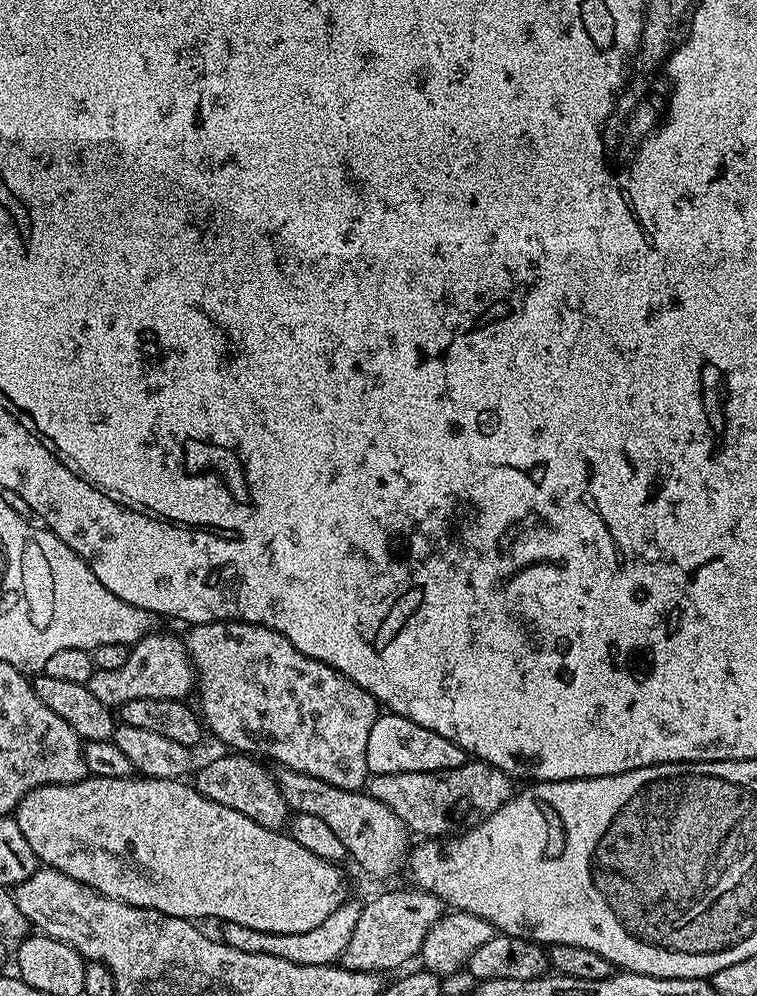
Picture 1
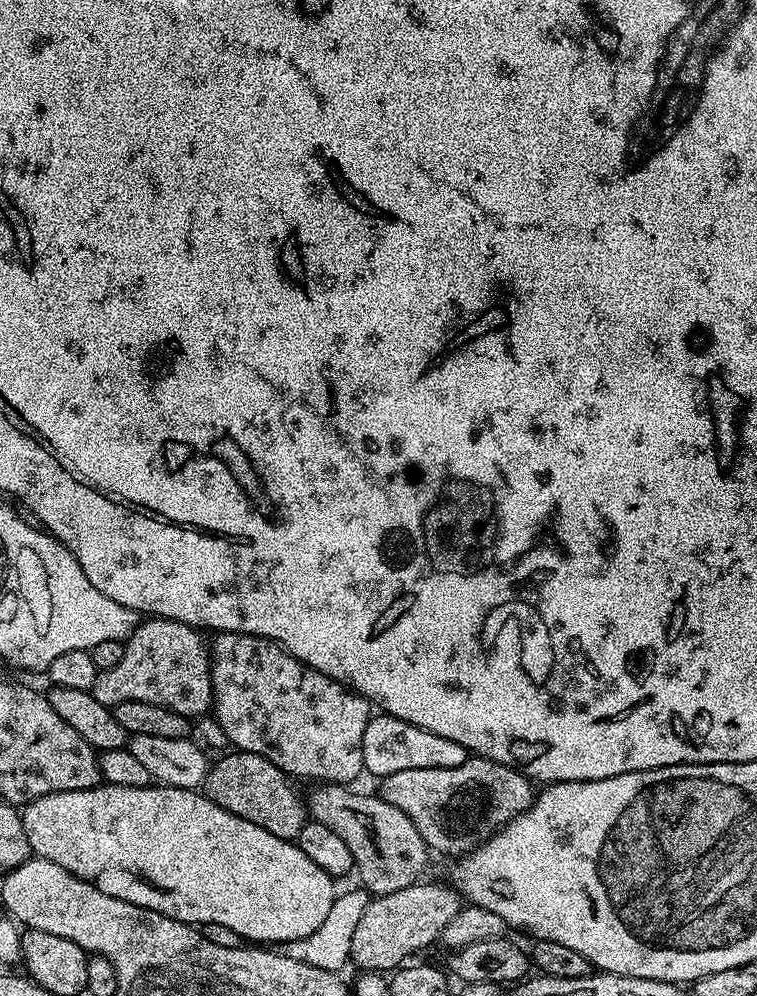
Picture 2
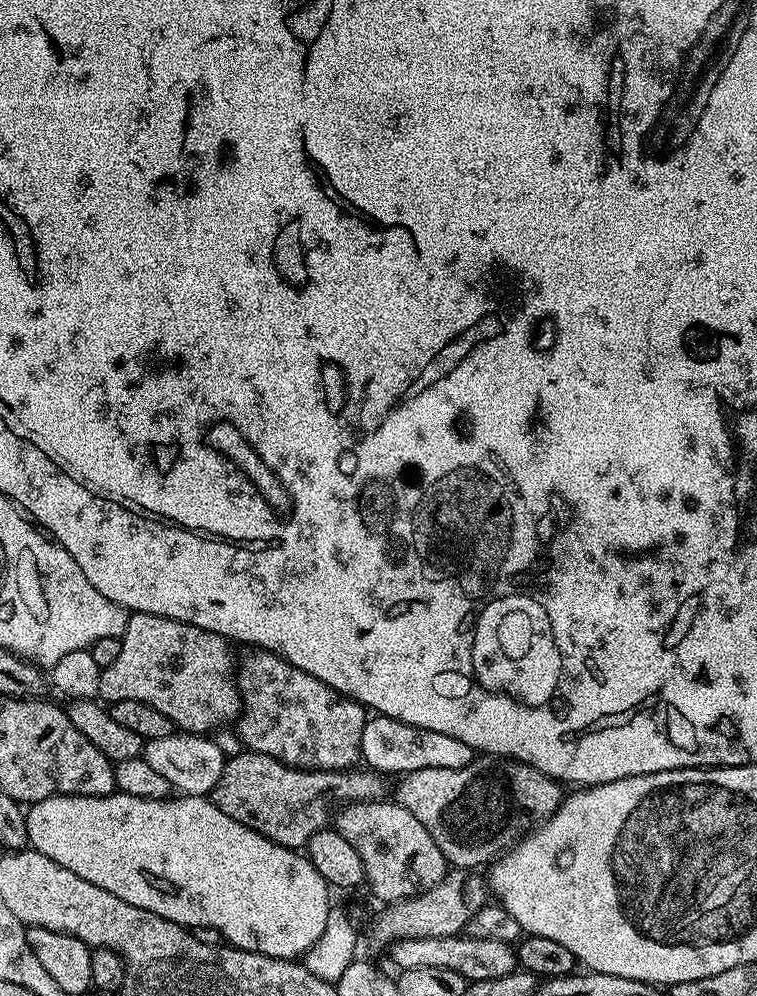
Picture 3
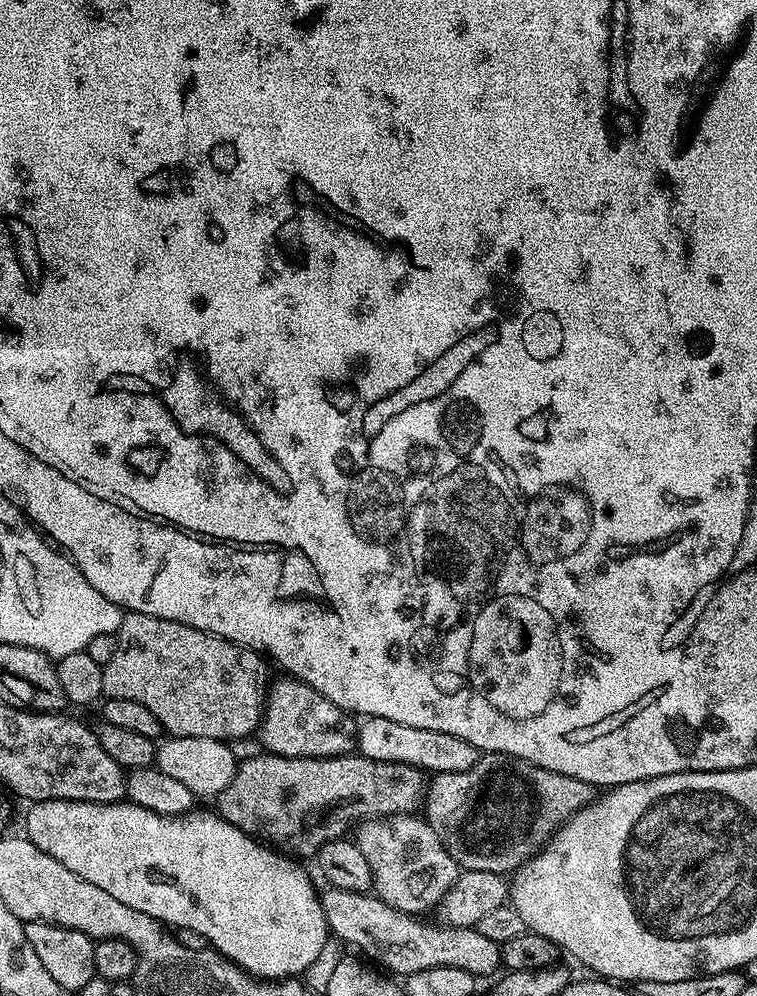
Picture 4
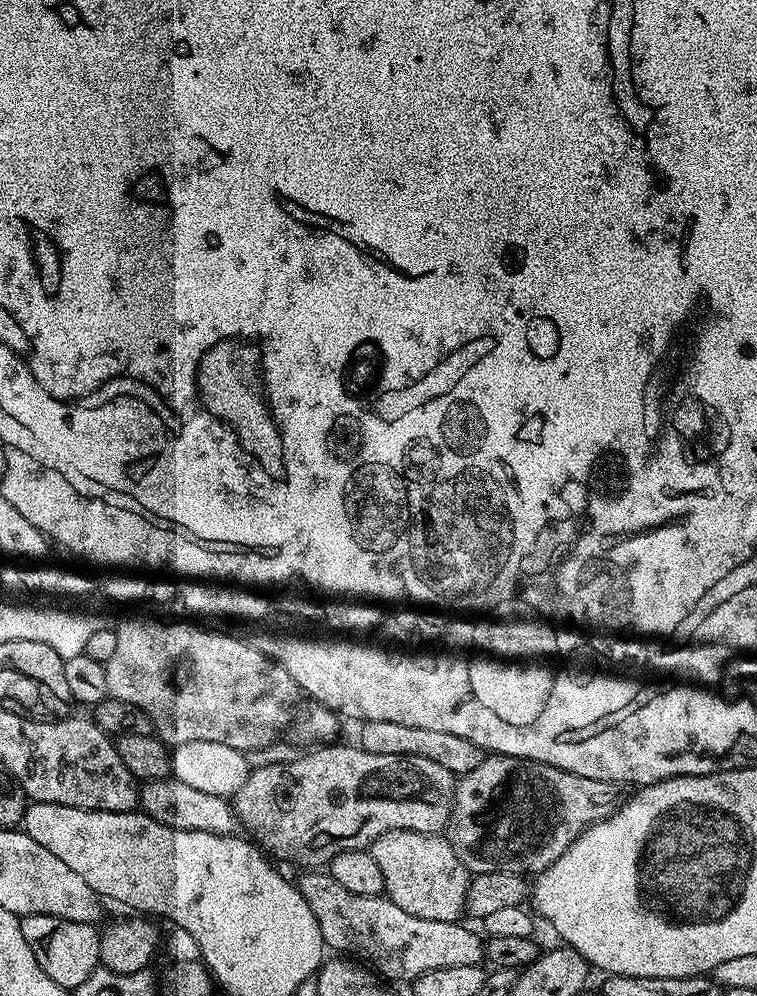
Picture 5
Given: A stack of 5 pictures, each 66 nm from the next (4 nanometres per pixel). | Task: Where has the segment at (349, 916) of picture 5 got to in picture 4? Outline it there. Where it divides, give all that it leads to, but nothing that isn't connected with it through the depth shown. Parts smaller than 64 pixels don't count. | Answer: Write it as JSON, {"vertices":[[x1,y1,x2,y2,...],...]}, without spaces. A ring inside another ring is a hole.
{"vertices":[[328,886,319,895,322,914,328,923,329,933,341,945,347,946,349,944,350,947,365,952,365,954,360,953,365,957,373,956,377,960,375,963,381,969,389,968,389,970,384,970,391,973,393,977,407,978,410,974,418,974,418,970,430,970,438,966,454,966,458,970,466,970,471,976,483,978,483,976,490,975,495,968,501,967,500,945,490,938,486,938,486,934,482,934,475,927,449,928,436,922,427,924,424,918,417,918,407,912,394,910,386,902,382,902,379,896,368,892,351,892,350,890,338,890]]}

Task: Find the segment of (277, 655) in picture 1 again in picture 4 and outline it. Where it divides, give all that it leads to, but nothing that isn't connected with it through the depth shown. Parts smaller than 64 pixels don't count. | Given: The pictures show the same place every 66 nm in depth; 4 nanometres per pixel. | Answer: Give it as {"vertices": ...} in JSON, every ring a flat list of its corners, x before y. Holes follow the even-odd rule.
{"vertices":[[295,678,273,679,266,693,264,716,260,719,258,739,265,753,286,758,330,758,331,756,346,756,354,748,353,717,346,714,330,698,318,694,310,686,306,686]]}

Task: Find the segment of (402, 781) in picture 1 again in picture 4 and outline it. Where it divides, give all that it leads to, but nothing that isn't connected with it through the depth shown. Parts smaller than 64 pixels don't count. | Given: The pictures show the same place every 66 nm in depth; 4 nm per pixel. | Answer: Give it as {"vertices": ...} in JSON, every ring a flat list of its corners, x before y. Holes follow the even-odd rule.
{"vertices":[[490,752,481,755,479,762,470,766,470,770,433,775,422,801,422,812,434,834,438,834,444,849,455,858,461,869,511,874,537,856,556,835,556,829,567,824,574,813,591,804,593,799,593,785,578,778,534,766,501,752]]}

